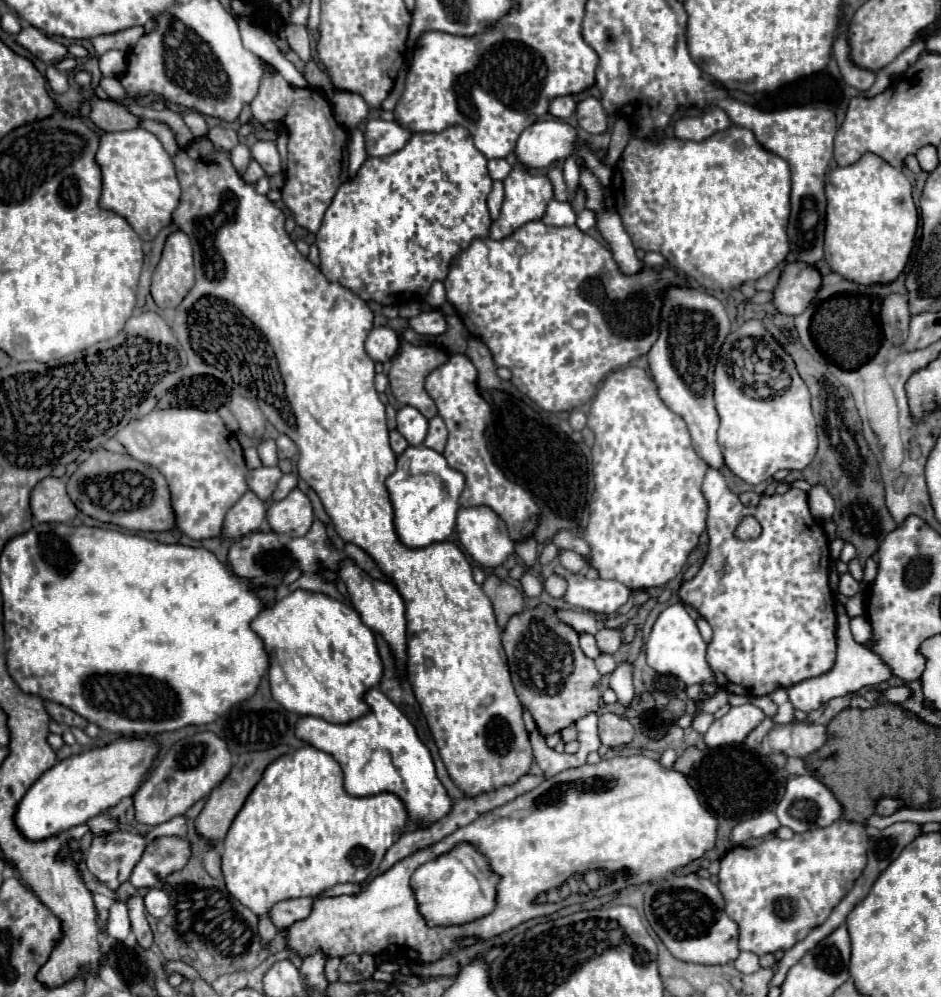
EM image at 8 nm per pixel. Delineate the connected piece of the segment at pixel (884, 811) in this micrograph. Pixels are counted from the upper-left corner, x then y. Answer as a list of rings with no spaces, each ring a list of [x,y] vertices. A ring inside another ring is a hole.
[[[880,799],[878,807],[876,807],[876,813],[878,815],[890,815],[890,813],[894,813],[900,807],[902,807],[902,803],[898,803],[896,799]]]

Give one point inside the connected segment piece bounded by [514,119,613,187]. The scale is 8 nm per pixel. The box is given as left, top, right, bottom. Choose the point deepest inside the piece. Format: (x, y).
(545, 141)

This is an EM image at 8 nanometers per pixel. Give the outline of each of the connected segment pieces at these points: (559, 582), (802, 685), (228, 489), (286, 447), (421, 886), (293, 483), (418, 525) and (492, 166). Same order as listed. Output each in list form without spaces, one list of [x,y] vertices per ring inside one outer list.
[[[550,575],[546,581],[544,581],[544,589],[554,597],[554,599],[562,599],[564,593],[566,593],[566,587],[568,587],[568,581],[560,575]]]
[[[838,603],[838,629],[836,629],[836,639],[838,639],[838,655],[836,655],[836,663],[834,667],[826,673],[826,675],[820,675],[820,677],[814,677],[814,679],[806,679],[806,681],[800,681],[792,687],[786,689],[788,693],[788,699],[792,701],[794,709],[800,709],[800,711],[816,711],[820,709],[822,705],[826,705],[830,699],[834,697],[840,697],[840,695],[852,695],[854,691],[862,689],[862,687],[868,687],[868,685],[876,685],[876,683],[882,683],[882,681],[888,681],[892,677],[892,673],[888,671],[888,667],[882,663],[882,659],[878,659],[878,655],[874,655],[870,649],[866,649],[864,645],[856,643],[852,639],[852,633],[850,633],[850,627],[848,627],[850,619],[844,611],[844,607]]]
[[[154,409],[144,419],[126,425],[116,439],[134,459],[162,471],[182,533],[196,541],[222,535],[226,513],[248,491],[248,467],[236,435],[228,431],[216,411]]]
[[[280,435],[276,439],[276,445],[278,445],[278,459],[292,459],[298,453],[298,447],[286,435]]]
[[[458,845],[454,851],[440,855],[436,861],[430,861],[418,867],[412,875],[414,897],[418,899],[420,911],[426,917],[426,923],[434,925],[462,925],[474,921],[482,915],[488,915],[496,905],[496,883],[498,877],[486,867],[486,857],[478,853],[476,847]]]
[[[292,473],[284,475],[284,477],[280,479],[276,491],[274,491],[274,501],[282,501],[282,499],[284,499],[292,489],[296,489],[296,487],[298,487],[298,477],[292,475]]]
[[[426,445],[406,447],[406,451],[398,457],[396,471],[386,479],[394,505],[394,525],[402,543],[416,549],[436,541],[446,541],[456,525],[456,513],[460,509],[458,499],[464,485],[464,475],[452,469],[442,453]]]
[[[490,159],[488,161],[488,171],[490,171],[490,177],[492,179],[506,179],[506,175],[510,173],[510,165],[504,161],[504,159]]]

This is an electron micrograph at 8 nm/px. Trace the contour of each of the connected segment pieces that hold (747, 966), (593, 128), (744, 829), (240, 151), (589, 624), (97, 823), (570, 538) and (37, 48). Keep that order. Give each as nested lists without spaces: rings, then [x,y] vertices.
[[[742,951],[742,953],[738,955],[738,959],[734,961],[734,967],[736,967],[738,971],[742,971],[742,973],[754,973],[754,971],[760,969],[760,965],[758,965],[758,955]]]
[[[588,97],[576,105],[578,125],[588,133],[604,133],[606,131],[606,111],[596,97]]]
[[[766,811],[754,819],[748,819],[746,823],[738,823],[738,827],[734,827],[734,831],[732,831],[732,843],[742,843],[752,837],[766,837],[766,835],[774,833],[778,827],[780,827],[780,823],[778,823],[776,815]]]
[[[238,143],[232,151],[230,151],[230,161],[232,161],[232,165],[234,165],[234,169],[240,173],[240,175],[244,175],[244,171],[248,169],[248,165],[250,165],[250,149],[246,147],[246,145],[242,145],[242,143]]]
[[[558,609],[556,611],[556,617],[570,625],[576,633],[582,633],[582,631],[590,631],[590,635],[594,635],[598,631],[598,625],[596,625],[596,617],[592,613],[586,613],[586,611],[574,611],[574,609]]]
[[[96,815],[88,821],[90,831],[94,831],[94,835],[102,835],[102,833],[110,833],[116,831],[116,821],[112,815]]]
[[[560,531],[552,541],[554,541],[560,549],[570,549],[570,551],[576,551],[576,553],[580,553],[580,555],[590,555],[590,545],[588,545],[584,539],[572,535],[570,531]]]
[[[24,27],[18,35],[16,35],[16,43],[22,45],[24,49],[28,49],[34,57],[38,57],[40,61],[60,61],[62,57],[66,57],[66,47],[50,37],[46,37],[42,31],[38,31],[36,27]]]

